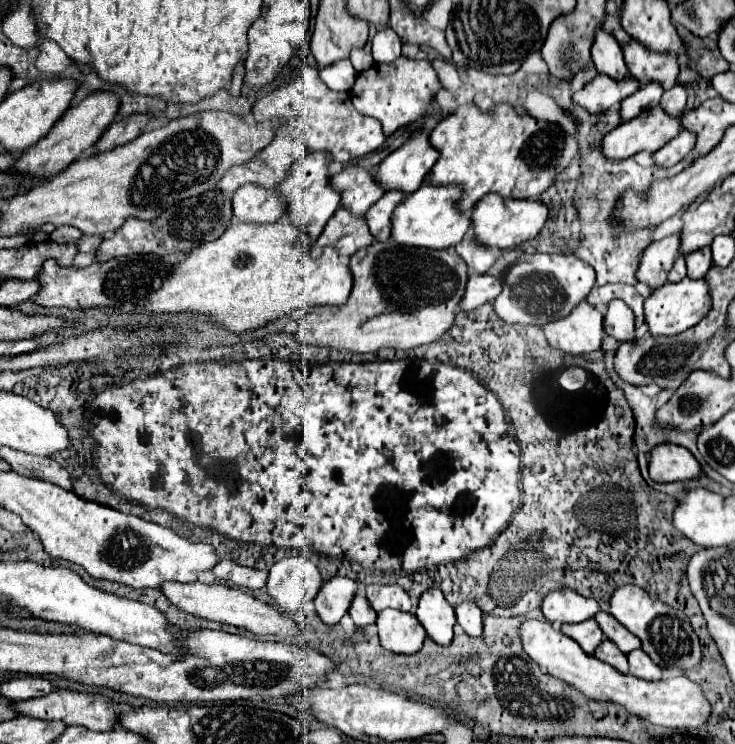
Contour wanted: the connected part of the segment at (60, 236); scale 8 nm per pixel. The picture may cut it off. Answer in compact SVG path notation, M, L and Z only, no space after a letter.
M68 225L58 227L58 229L50 235L50 239L56 241L56 243L78 243L80 237L82 237L82 231L76 229L76 227L68 227Z

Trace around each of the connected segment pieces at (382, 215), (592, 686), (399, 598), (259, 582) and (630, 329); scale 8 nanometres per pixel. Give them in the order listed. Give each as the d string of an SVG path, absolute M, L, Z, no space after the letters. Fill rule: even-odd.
M388 191L382 195L382 199L378 199L376 205L372 205L366 213L364 213L364 219L368 223L368 229L372 231L372 237L376 241L388 241L390 237L390 229L392 229L392 223L390 223L390 217L392 217L392 211L394 207L404 199L406 195L402 195L400 191Z
M528 619L520 625L520 639L524 645L524 651L540 665L542 671L548 675L562 679L564 683L576 687L582 695L588 695L588 699L596 701L610 701L622 705L628 713L650 721L652 725L662 727L700 727L708 721L712 713L712 705L704 697L698 683L692 683L688 677L672 677L672 679L660 679L660 681L644 681L634 675L620 675L614 671L614 667L608 667L606 663L598 661L596 657L588 657L580 645L574 643L574 639L568 639L558 625L552 625L548 621Z
M368 585L366 599L374 611L382 611L388 607L398 611L410 611L412 607L408 593L400 585Z
M220 561L212 571L218 579L238 587L248 587L252 591L260 591L266 585L266 577L268 577L268 571L242 567L234 561Z
M612 301L608 307L608 313L604 317L604 331L614 337L616 341L628 341L634 343L634 313L624 301Z

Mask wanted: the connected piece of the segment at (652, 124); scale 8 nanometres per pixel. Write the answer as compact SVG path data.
M654 107L652 111L644 111L632 121L620 123L608 135L604 135L600 149L606 159L620 161L632 157L640 151L658 151L672 137L676 137L682 129L680 117L670 117L668 113Z

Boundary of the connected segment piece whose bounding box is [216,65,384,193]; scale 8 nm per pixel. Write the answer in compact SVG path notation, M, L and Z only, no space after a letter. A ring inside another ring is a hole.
M306 65L302 75L284 87L274 89L266 97L258 99L252 107L252 113L264 113L268 117L280 119L282 125L276 129L272 143L262 149L250 163L232 167L216 185L218 191L232 193L240 185L252 183L264 189L274 189L290 171L296 159L302 159L308 153L322 151L328 155L330 163L348 163L352 159L360 159L372 151L376 151L384 143L382 127L376 119L360 115L350 101L348 93L336 93L328 89L320 77L318 69Z

